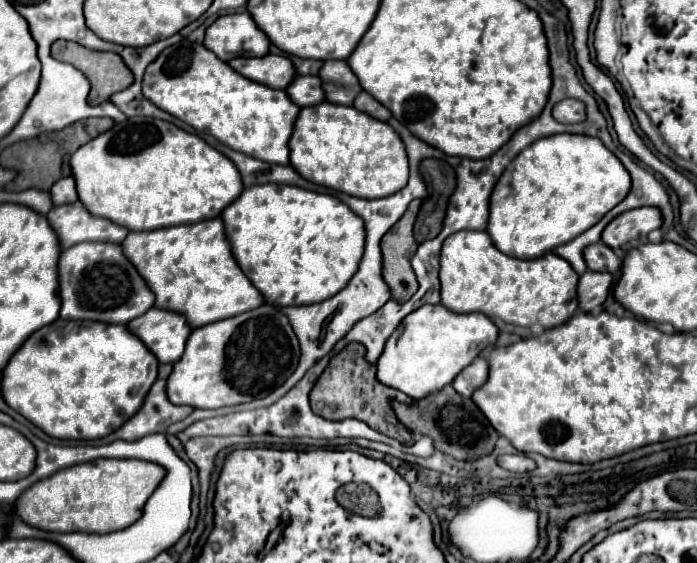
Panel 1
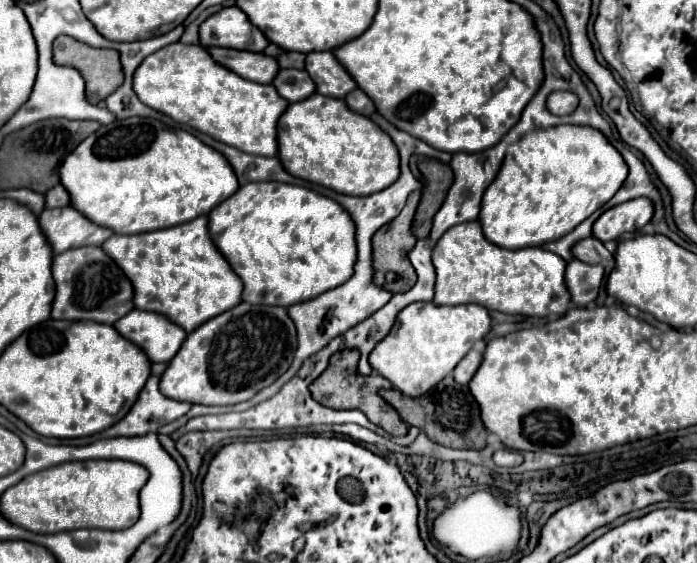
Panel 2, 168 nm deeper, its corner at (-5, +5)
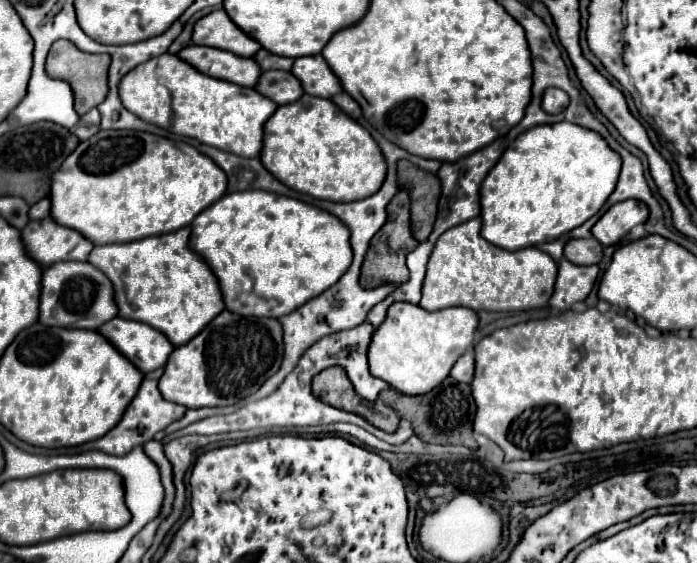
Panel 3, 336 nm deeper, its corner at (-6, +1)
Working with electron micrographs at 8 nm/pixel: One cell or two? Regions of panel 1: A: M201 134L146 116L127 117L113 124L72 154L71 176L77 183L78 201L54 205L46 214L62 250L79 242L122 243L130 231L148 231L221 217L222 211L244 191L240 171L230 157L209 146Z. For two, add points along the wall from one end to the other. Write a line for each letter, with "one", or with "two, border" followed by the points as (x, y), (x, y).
A: two, border (79, 198), (79, 201), (92, 213), (108, 217), (131, 230)

